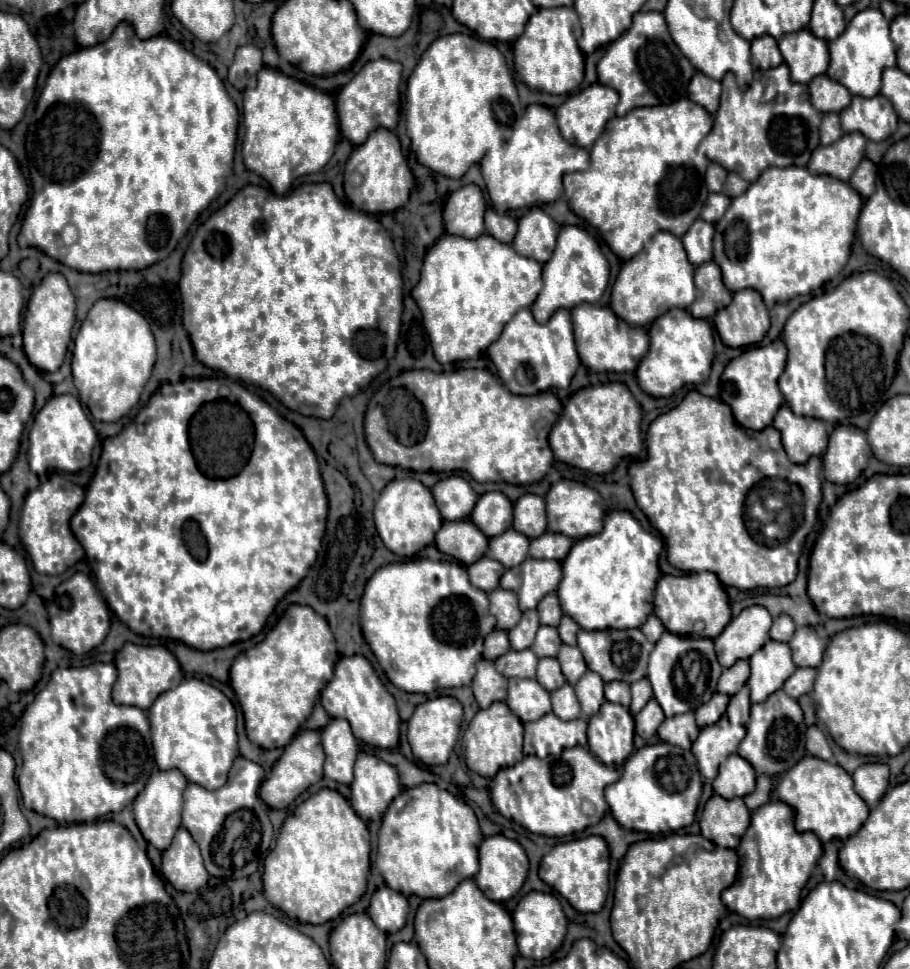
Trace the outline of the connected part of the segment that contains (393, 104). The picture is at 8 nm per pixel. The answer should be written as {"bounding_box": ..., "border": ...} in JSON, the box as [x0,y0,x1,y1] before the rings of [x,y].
{"bounding_box":[336,59,402,145],"border":[[[378,59],[366,63],[362,71],[348,85],[340,89],[340,93],[336,95],[340,131],[352,145],[360,145],[360,141],[366,141],[372,129],[378,127],[392,129],[392,131],[396,129],[398,105],[400,105],[400,93],[398,93],[400,79],[402,79],[402,65],[398,61]]]}

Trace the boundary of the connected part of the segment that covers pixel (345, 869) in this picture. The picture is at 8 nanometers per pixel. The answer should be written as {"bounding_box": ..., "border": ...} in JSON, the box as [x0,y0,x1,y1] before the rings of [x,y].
{"bounding_box":[264,789,370,925],"border":[[[322,789],[320,793],[306,799],[302,805],[294,809],[294,813],[284,821],[276,847],[264,859],[264,895],[266,899],[280,909],[290,919],[298,919],[302,923],[322,925],[328,923],[340,913],[354,905],[366,891],[366,877],[370,873],[370,835],[366,823],[356,817],[350,803],[332,789]]]}

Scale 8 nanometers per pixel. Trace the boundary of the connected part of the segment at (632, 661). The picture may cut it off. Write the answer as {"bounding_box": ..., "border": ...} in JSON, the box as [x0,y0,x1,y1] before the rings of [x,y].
{"bounding_box":[578,629,654,683],"border":[[[580,629],[578,647],[584,653],[586,665],[590,671],[600,673],[604,677],[604,683],[608,681],[624,681],[634,683],[642,677],[646,677],[648,657],[654,649],[654,645],[644,637],[640,629],[604,629],[604,631],[584,631]]]}

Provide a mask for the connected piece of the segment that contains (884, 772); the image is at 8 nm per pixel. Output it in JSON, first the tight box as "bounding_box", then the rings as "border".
{"bounding_box":[852,763,890,809],"border":[[[866,763],[866,765],[860,765],[852,773],[852,777],[854,777],[856,793],[860,793],[860,797],[864,797],[864,801],[866,801],[866,805],[870,809],[874,809],[876,801],[880,801],[880,797],[888,789],[888,777],[890,777],[888,767],[882,763]]]}

